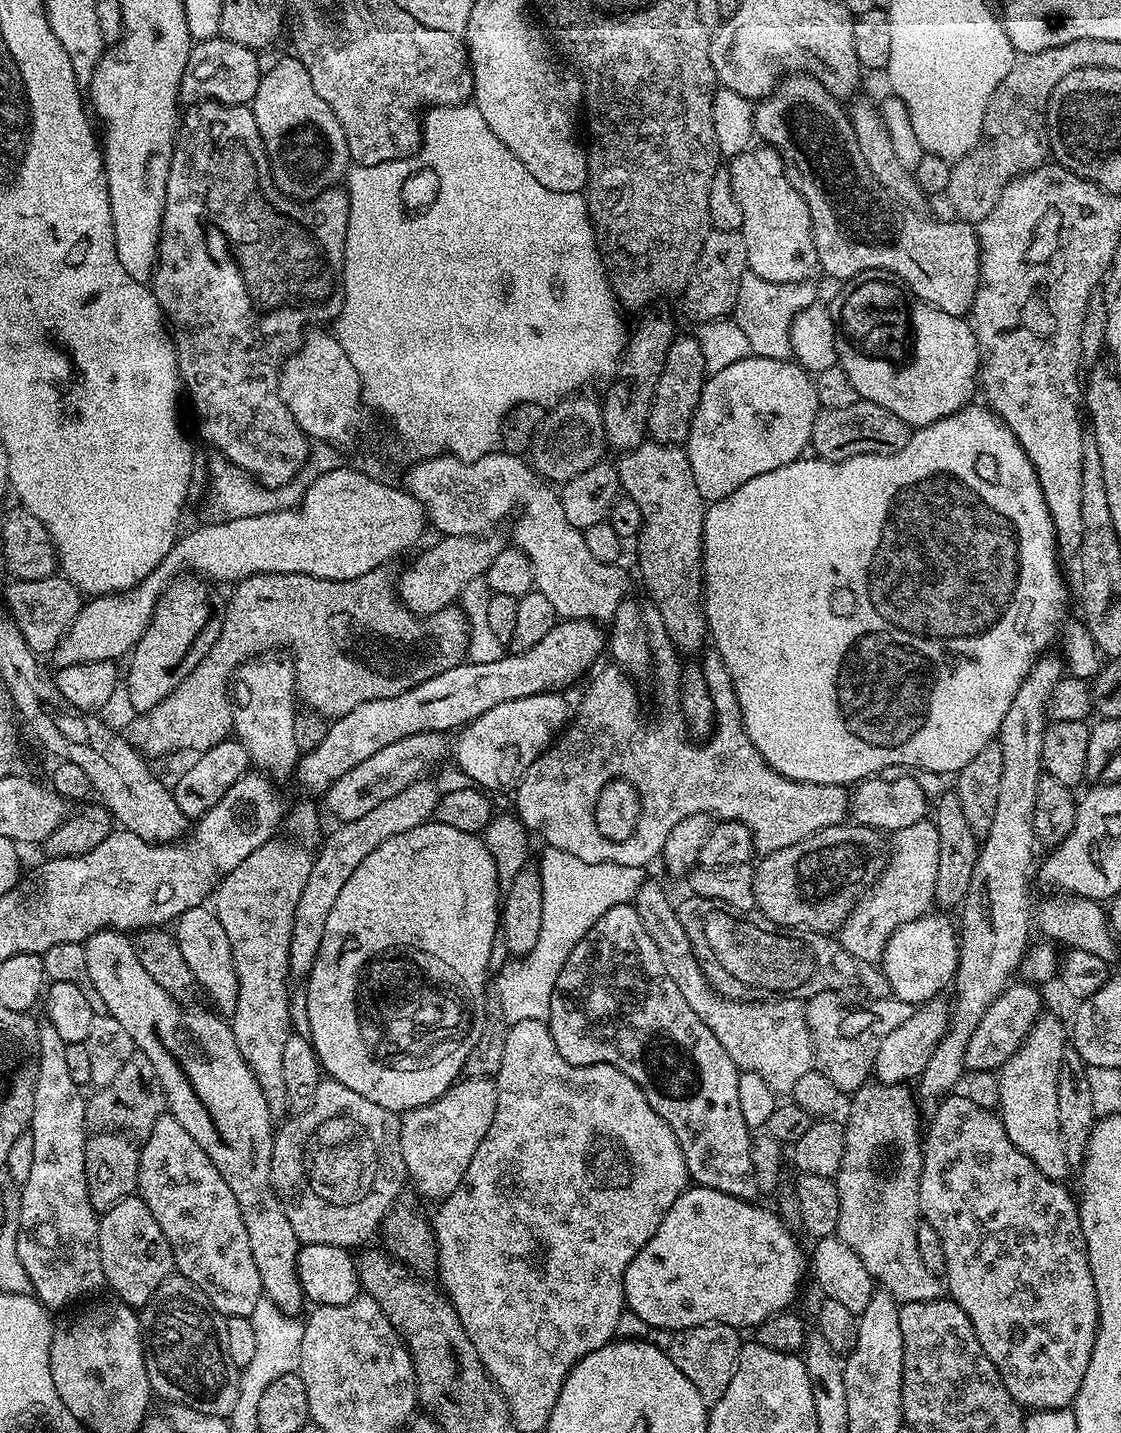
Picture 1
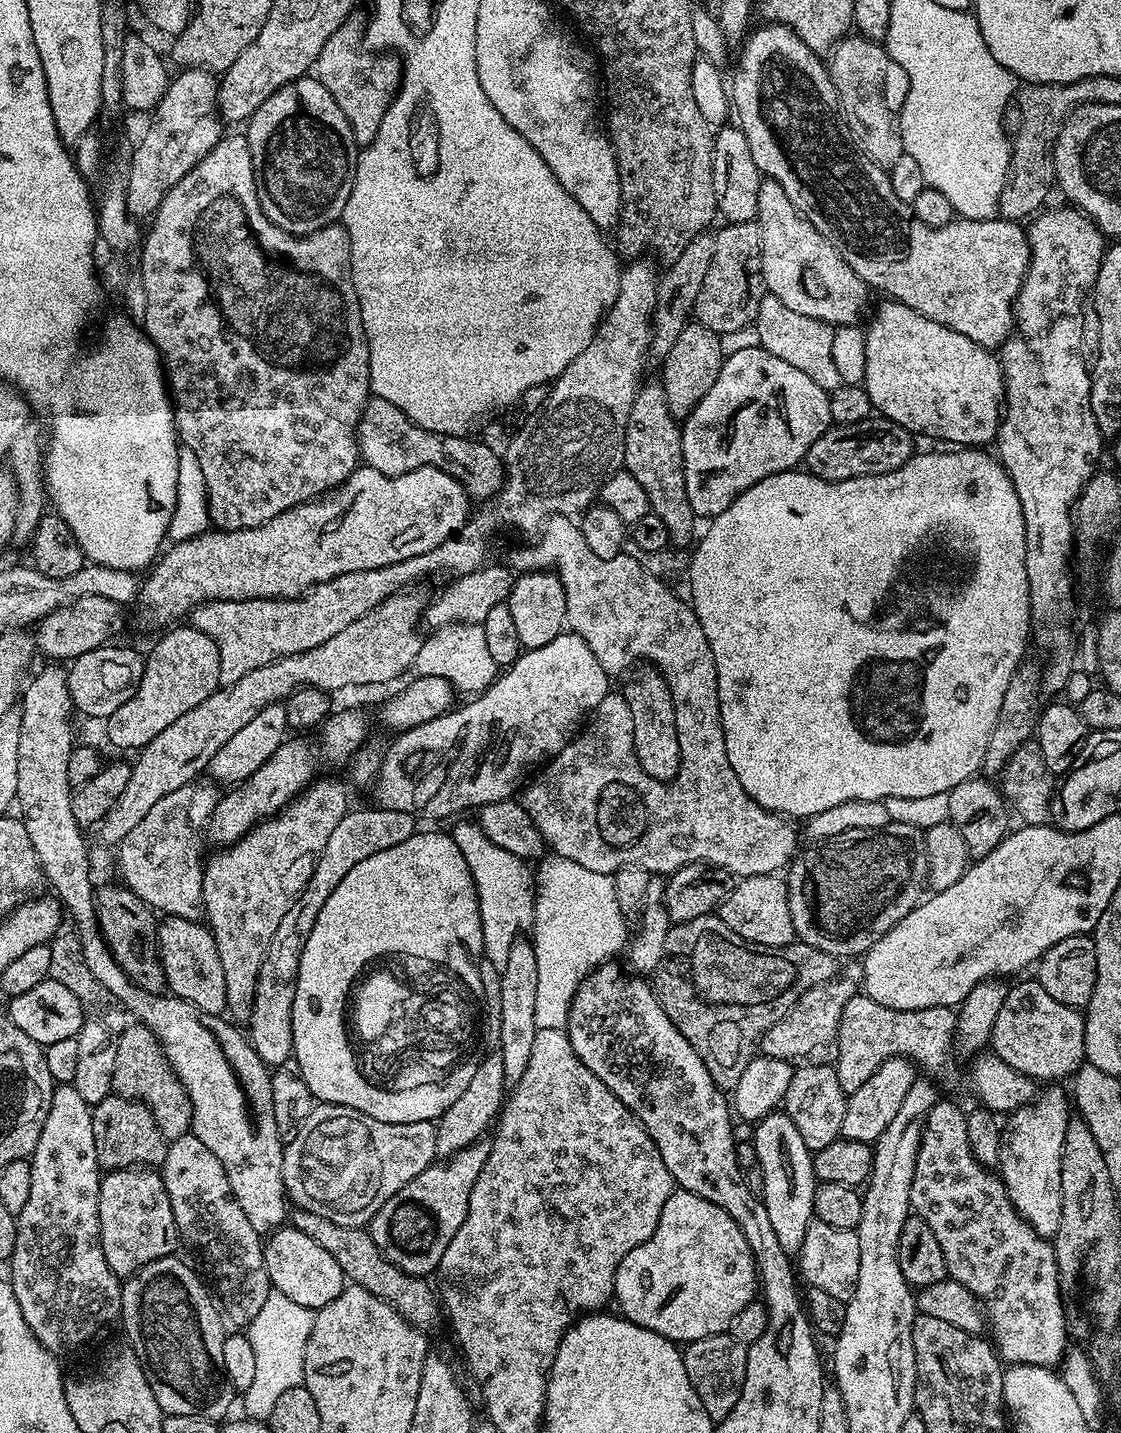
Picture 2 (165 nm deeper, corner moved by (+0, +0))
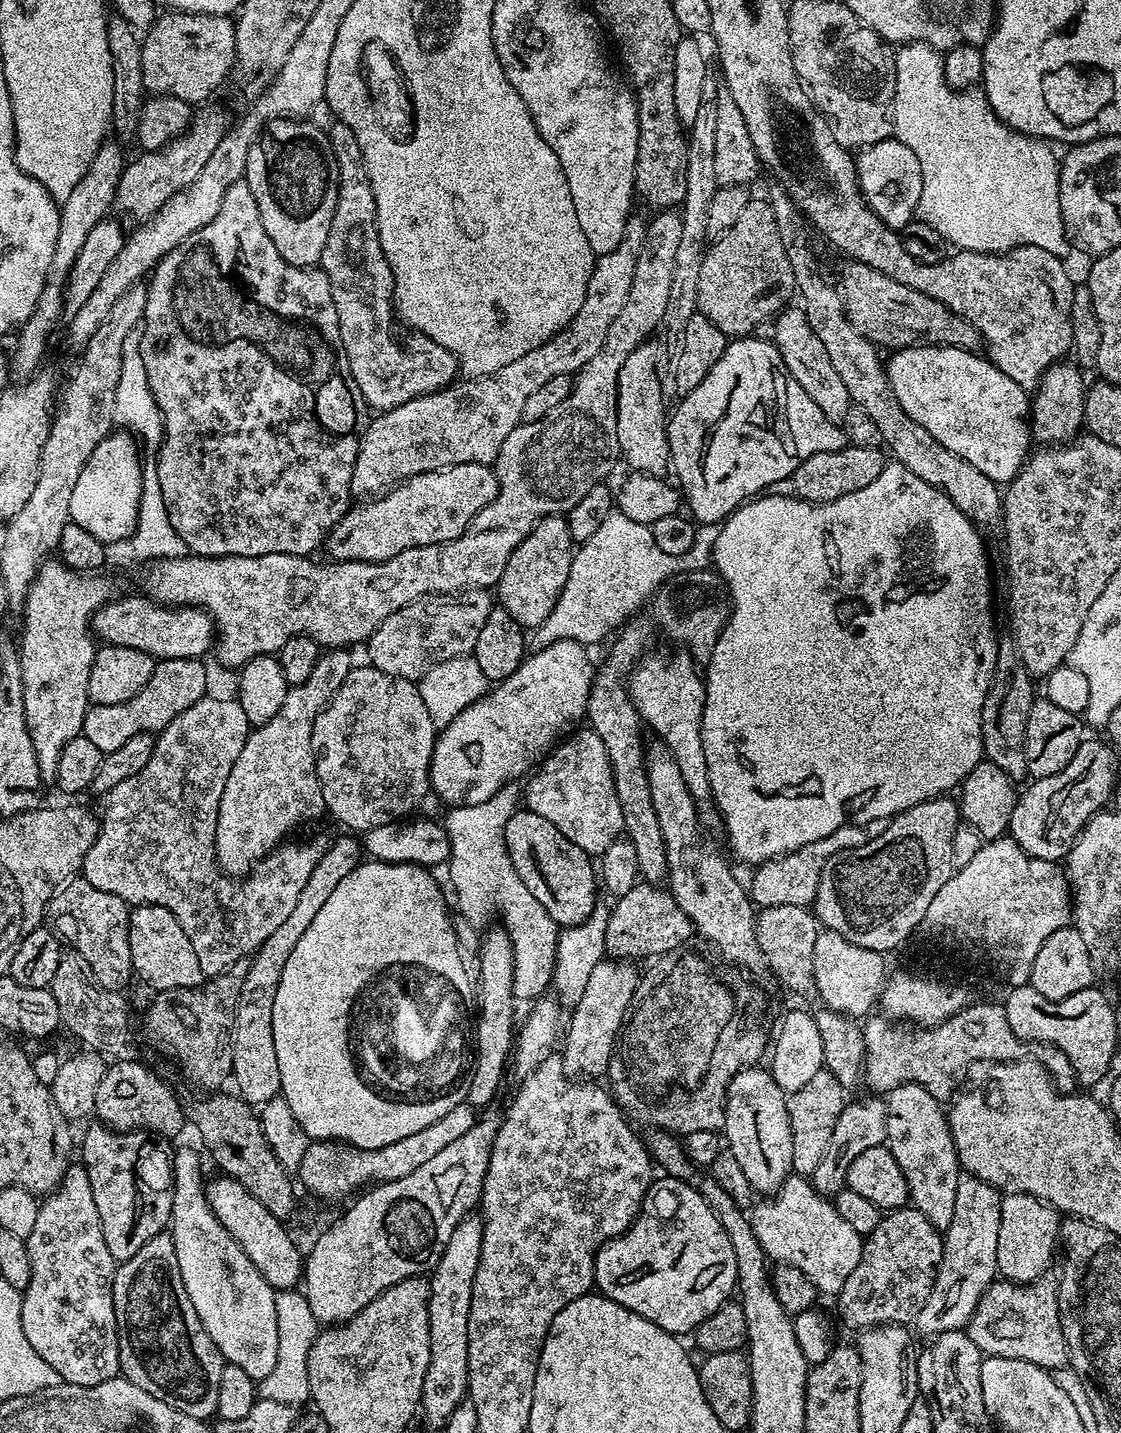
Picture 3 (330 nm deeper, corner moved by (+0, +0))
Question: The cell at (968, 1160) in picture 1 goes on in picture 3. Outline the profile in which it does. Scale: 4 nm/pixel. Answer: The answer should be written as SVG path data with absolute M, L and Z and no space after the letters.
M899 1084L886 1094L886 1134L888 1135L886 1147L890 1154L902 1166L902 1174L906 1178L908 1198L911 1207L916 1208L938 1229L950 1226L950 1218L954 1214L954 1190L958 1186L958 1178L962 1175L959 1160L956 1158L956 1147L952 1131L948 1125L948 1113L941 1101L933 1096L922 1086L917 1084Z

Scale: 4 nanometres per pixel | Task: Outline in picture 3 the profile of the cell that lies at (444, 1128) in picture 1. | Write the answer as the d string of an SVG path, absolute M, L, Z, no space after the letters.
M497 928L483 937L480 942L480 974L478 977L478 1015L476 1018L476 1064L466 1097L467 1103L477 1110L483 1110L493 1103L496 1091L504 1080L504 1067L509 1067L514 1052L514 1027L517 1025L516 1007L518 1001L512 995L514 966L512 943L507 932Z

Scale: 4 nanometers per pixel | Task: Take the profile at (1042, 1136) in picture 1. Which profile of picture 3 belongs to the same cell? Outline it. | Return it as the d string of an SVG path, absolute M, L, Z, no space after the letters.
M1012 1192L1005 1195L1000 1202L1000 1221L998 1222L998 1262L997 1273L1014 1284L1032 1284L1041 1279L1044 1272L1052 1264L1052 1255L1058 1252L1058 1237L1062 1223L1061 1213L1051 1204L1039 1200L1037 1196L1029 1196L1027 1192Z

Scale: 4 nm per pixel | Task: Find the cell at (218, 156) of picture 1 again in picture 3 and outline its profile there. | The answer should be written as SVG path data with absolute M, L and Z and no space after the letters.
M238 183L230 186L226 190L226 198L222 198L222 210L218 210L218 214L214 214L214 218L206 226L202 226L196 232L182 241L174 250L170 250L165 254L155 268L150 273L148 285L148 301L146 302L146 310L144 311L144 319L142 321L142 331L139 333L140 353L142 354L142 366L146 366L146 378L148 385L152 391L152 396L156 400L156 404L160 407L160 419L162 421L162 437L164 436L164 449L160 452L154 464L154 470L158 474L158 483L162 486L162 502L166 502L166 514L170 518L170 526L174 526L174 530L182 538L182 542L186 542L189 553L194 556L261 556L262 554L294 554L295 556L313 555L312 551L316 547L323 545L328 539L328 534L332 527L344 517L350 507L350 501L353 499L352 491L352 475L354 474L354 462L356 455L360 449L360 439L365 430L368 429L370 419L370 410L368 405L362 398L362 394L358 390L356 378L350 362L346 358L346 350L342 346L342 338L340 337L340 319L338 318L338 310L334 306L334 294L330 282L326 278L323 268L313 266L311 268L299 268L298 266L290 266L290 262L286 262L282 258L282 254L278 254L278 250L274 250L274 242L270 242L270 238L266 234L266 230L262 226L262 214L258 214L258 202L254 202L254 194L250 194L250 186L246 183Z

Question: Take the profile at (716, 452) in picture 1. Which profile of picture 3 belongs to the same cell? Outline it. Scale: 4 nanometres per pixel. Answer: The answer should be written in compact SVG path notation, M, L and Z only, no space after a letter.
M729 339L722 358L718 358L718 362L714 362L714 370L710 370L710 374L706 374L706 378L702 378L702 382L698 382L698 386L694 386L694 390L683 393L679 399L680 405L673 412L671 409L668 416L668 445L672 455L670 468L673 473L676 471L677 478L675 477L675 479L678 481L683 499L686 501L686 508L689 508L687 511L697 525L720 524L727 520L730 513L736 511L741 504L747 504L749 500L761 495L765 490L771 489L768 488L771 484L780 484L783 480L785 483L796 473L802 461L810 458L810 454L822 454L830 450L842 450L849 447L843 427L830 422L830 418L826 418L826 414L822 414L822 410L818 410L814 398L810 398L810 394L806 394L806 390L802 390L802 386L798 386L798 382L792 377L790 370L786 370L786 362L782 362L782 354L777 350L775 343L770 340Z

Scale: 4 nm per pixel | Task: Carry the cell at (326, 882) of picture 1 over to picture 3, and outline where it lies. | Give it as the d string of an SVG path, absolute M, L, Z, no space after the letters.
M344 835L348 836L338 837L329 848L325 847L321 851L318 866L314 866L314 874L310 874L310 879L306 881L306 886L294 906L294 911L286 917L286 922L282 922L282 926L278 926L278 930L274 930L274 934L270 934L270 938L266 938L266 942L262 942L262 946L257 952L252 953L248 960L246 978L242 982L242 990L238 994L238 1006L234 1010L231 1079L234 1084L236 1080L237 1089L235 1088L235 1091L240 1099L250 1105L263 1106L266 1102L273 1100L275 1096L281 1095L278 1054L274 1054L274 1026L272 1023L274 1022L274 994L278 994L278 981L282 979L282 969L286 967L286 962L290 959L294 946L298 946L298 938L302 938L302 934L306 934L306 926L310 926L310 922L314 922L314 914L318 914L318 910L322 910L326 898L330 898L330 890L336 889L338 882L342 882L342 878L346 878L346 874L350 874L350 870L354 870L362 863L361 841L355 835Z

